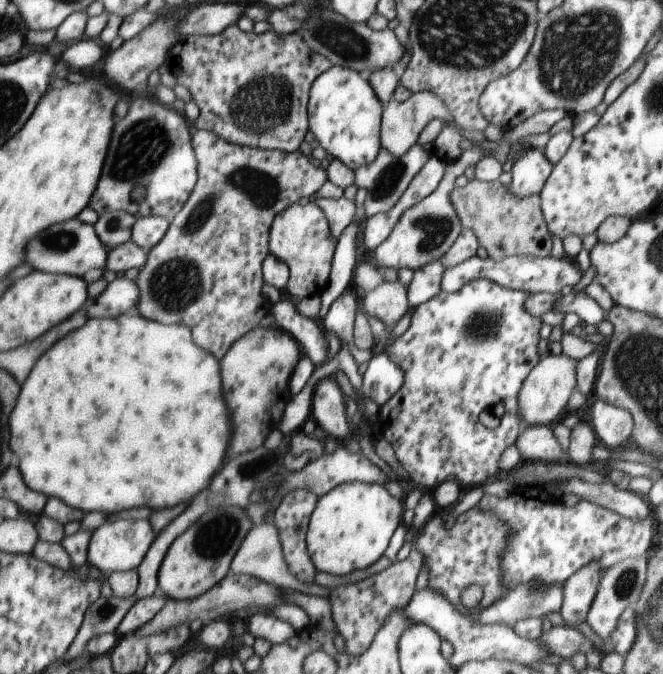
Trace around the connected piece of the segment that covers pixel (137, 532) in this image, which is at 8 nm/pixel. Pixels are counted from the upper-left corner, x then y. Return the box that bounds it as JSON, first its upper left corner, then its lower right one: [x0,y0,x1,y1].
[88,519,158,576]

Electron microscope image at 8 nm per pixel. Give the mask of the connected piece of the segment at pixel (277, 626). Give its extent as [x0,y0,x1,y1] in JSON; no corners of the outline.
[247,614,295,645]

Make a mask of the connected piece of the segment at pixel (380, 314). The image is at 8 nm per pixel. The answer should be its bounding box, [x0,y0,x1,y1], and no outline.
[361,280,409,329]

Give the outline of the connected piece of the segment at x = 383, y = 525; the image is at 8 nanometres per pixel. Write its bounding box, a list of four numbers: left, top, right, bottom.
[305,482,401,576]

